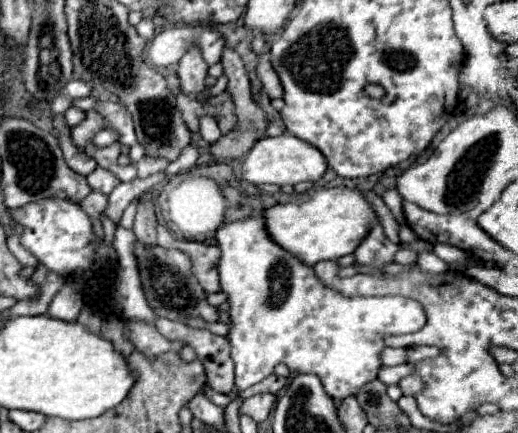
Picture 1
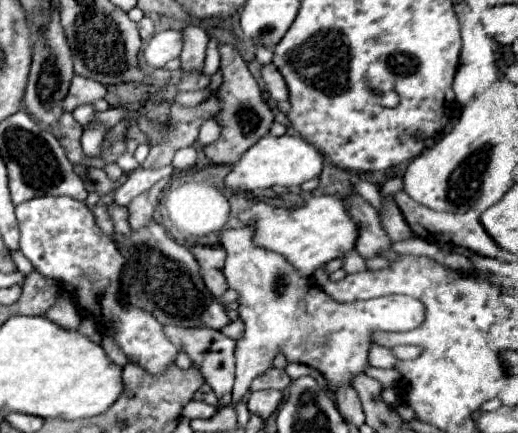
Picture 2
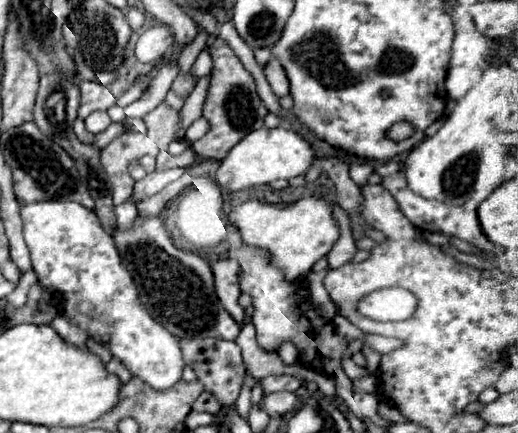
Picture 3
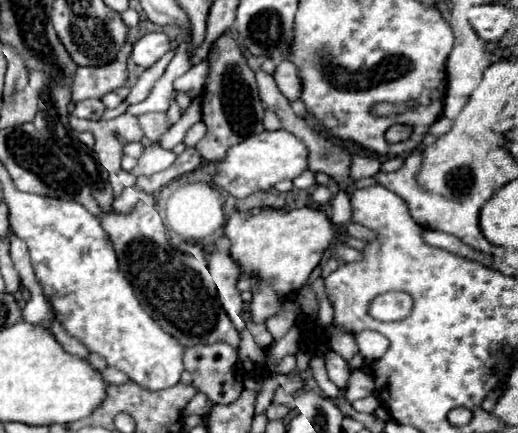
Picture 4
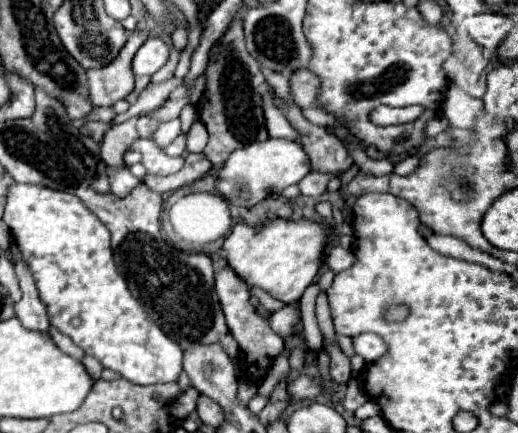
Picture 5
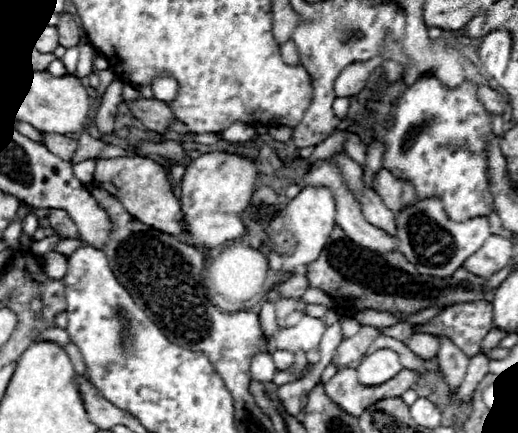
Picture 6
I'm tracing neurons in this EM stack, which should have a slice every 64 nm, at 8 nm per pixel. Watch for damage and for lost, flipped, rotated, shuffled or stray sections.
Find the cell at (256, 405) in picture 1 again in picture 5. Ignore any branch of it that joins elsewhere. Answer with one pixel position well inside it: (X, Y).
(304, 387)

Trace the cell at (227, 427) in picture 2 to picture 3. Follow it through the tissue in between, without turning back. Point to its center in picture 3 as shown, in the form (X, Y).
(210, 432)

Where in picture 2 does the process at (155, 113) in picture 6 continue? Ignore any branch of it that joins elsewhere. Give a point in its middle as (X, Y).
(349, 403)

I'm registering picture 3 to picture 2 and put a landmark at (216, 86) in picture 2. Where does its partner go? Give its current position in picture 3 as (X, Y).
(210, 79)

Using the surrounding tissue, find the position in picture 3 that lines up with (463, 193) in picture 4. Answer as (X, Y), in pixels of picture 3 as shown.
(461, 192)

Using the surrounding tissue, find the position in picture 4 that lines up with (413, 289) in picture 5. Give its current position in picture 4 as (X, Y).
(409, 283)

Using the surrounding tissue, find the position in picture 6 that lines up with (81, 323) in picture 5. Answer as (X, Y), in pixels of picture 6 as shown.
(109, 361)

